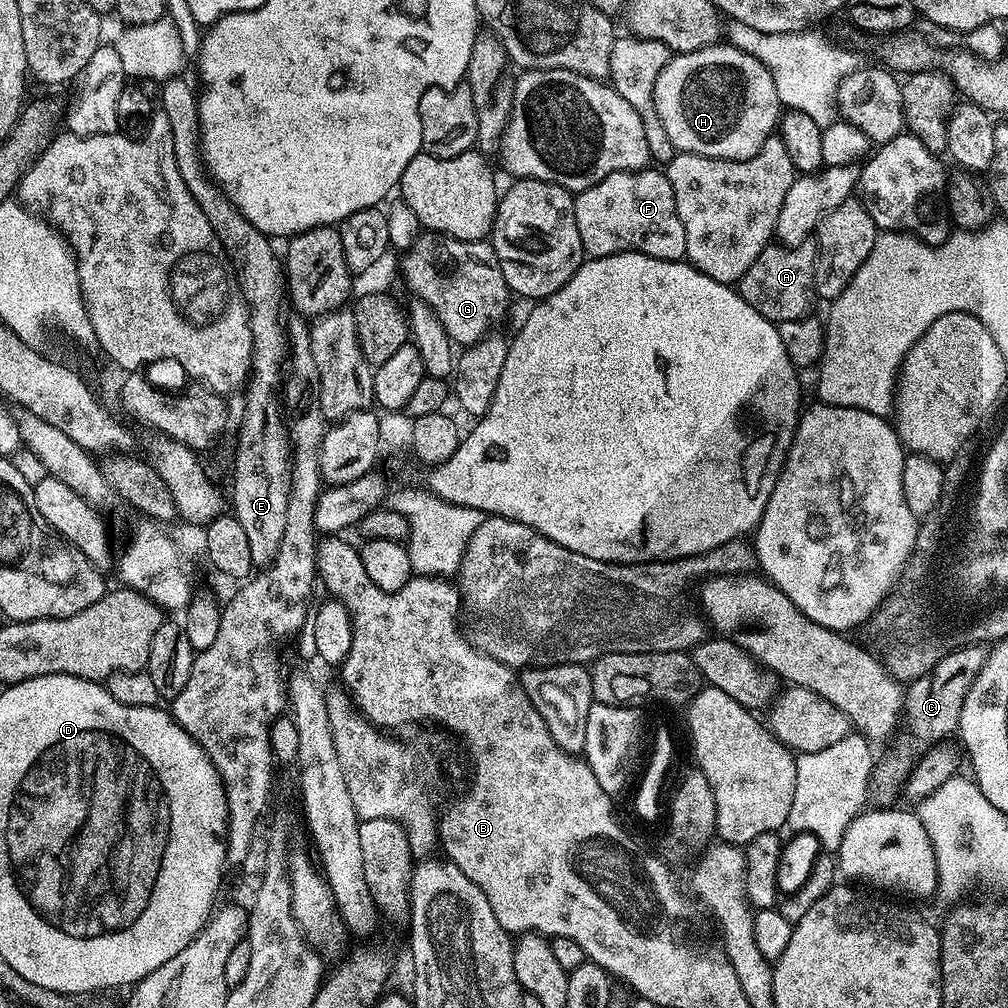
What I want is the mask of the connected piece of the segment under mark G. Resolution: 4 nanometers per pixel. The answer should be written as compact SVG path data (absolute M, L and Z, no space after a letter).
M424 230L401 256L404 257L400 260L400 272L409 290L440 320L453 345L478 342L495 325L495 320L503 318L510 293L491 243L459 240Z

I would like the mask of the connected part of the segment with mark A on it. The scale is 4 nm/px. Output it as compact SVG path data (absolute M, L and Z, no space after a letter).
M809 238L798 246L787 248L784 244L773 242L754 258L754 266L746 270L741 278L738 291L741 298L750 302L758 314L767 320L803 320L809 315L812 300L816 296L814 286L814 266L816 265L816 242Z

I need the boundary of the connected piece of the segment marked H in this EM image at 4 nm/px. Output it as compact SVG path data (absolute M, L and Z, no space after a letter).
M727 42L673 55L654 82L654 106L677 152L693 152L719 160L754 158L754 154L762 150L762 142L777 131L782 115L778 90L775 89L770 70L757 58L733 48Z

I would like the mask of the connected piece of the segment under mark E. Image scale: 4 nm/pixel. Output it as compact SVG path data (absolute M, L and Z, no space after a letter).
M173 78L163 81L160 92L160 102L158 98L159 107L166 114L166 118L170 118L170 134L174 134L174 158L178 162L178 174L182 174L182 182L186 182L186 190L190 190L190 194L194 194L194 202L198 202L198 206L202 206L202 214L206 214L206 222L210 222L210 230L214 230L214 234L218 238L218 242L222 242L222 250L228 255L228 263L231 271L234 273L234 278L240 287L240 293L244 299L245 306L248 307L248 325L250 326L250 334L252 335L252 365L246 381L244 392L244 413L240 416L240 433L236 436L236 465L232 468L232 496L230 492L230 508L231 511L238 518L238 522L242 522L242 531L246 534L246 539L250 542L250 558L253 565L267 566L272 563L278 552L278 546L282 542L282 534L288 530L288 519L286 518L286 502L290 498L290 486L292 485L292 438L289 435L286 417L282 411L282 369L285 367L286 361L290 356L290 349L288 346L288 330L286 327L286 311L284 312L284 304L286 308L286 273L282 263L281 253L276 253L276 248L271 239L265 236L252 225L252 223L230 202L229 198L217 185L209 178L206 169L200 159L200 149L198 147L200 142L200 124L198 117L200 115L200 106L198 103L198 92L195 87L193 89L183 78Z

